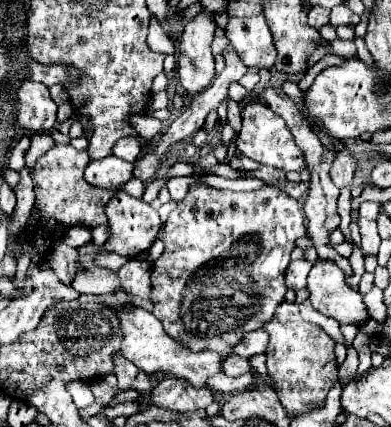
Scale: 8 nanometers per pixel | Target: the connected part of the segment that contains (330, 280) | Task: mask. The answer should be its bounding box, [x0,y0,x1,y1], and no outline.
[307,259,367,323]

